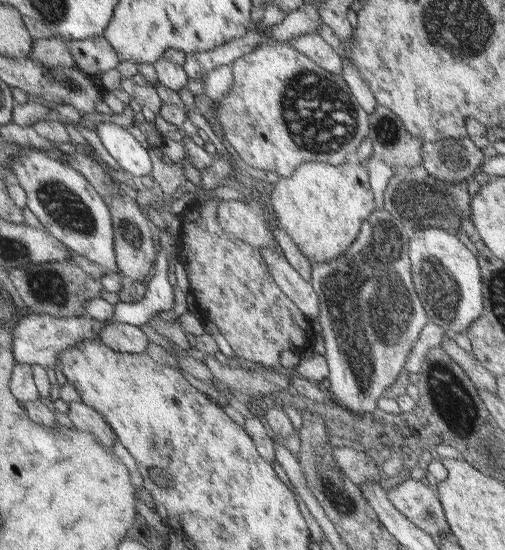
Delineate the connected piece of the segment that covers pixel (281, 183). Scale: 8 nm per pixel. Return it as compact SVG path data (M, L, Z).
M353 159L338 167L303 163L291 176L279 178L268 203L277 226L285 230L311 266L328 263L342 255L354 243L363 222L377 208L368 172Z

